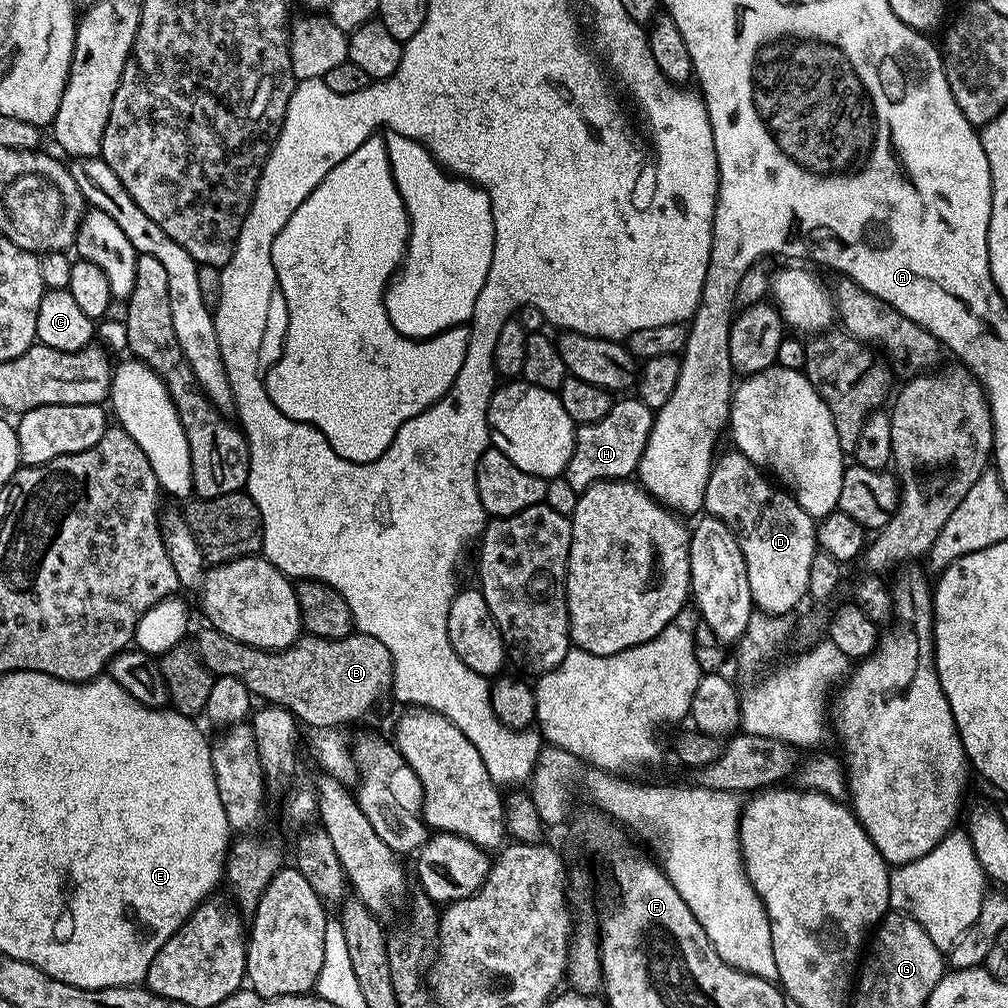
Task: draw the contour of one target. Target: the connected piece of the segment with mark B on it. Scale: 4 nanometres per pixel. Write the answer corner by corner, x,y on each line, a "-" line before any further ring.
204,626
194,641
196,652
202,663
208,667
213,677
233,676
244,681
246,690
251,692
257,701
277,704
279,708
289,708
301,725
309,724
316,730
336,730
340,724
351,720
360,720
376,704
380,695
387,693
392,686
392,659
390,650
378,642
378,638
353,634
343,636
341,640
331,640
321,636
301,635
300,639
288,648
276,652
267,652
265,648
255,648
238,642
218,629

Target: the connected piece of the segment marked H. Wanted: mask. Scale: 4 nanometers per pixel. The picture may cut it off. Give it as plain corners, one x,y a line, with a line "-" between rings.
639,398
617,399
611,410
598,418
598,422
579,425
574,450
564,468
563,478
576,493
585,492
591,484
597,484
600,480
629,479
640,467
640,459
650,438
653,415
653,409
647,408

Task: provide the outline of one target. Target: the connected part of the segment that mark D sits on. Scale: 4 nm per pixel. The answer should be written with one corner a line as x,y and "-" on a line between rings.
729,450
721,460
719,457
713,463
712,473
706,482
703,511
732,527
732,533
736,536
742,558
746,562
746,578
750,582
752,603
759,611
770,616
784,616
800,599
808,596
810,564
814,562
818,551
817,521
810,514
806,514
802,506
798,506
791,492
773,483
758,465
750,462
750,458
735,450

